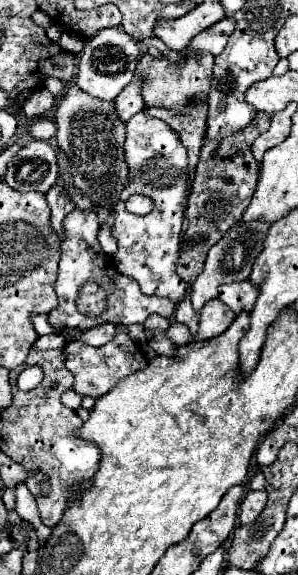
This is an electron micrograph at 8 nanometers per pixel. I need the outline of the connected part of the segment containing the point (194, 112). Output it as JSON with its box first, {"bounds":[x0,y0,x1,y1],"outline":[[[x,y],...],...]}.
{"bounds":[145,102,207,184],"outline":[[[189,102],[183,110],[183,114],[175,114],[169,108],[145,108],[147,116],[159,118],[163,122],[167,122],[173,132],[177,132],[179,140],[183,142],[183,146],[187,148],[187,164],[189,164],[189,184],[193,180],[195,168],[197,168],[197,160],[199,160],[199,150],[203,146],[203,138],[205,138],[205,120],[207,120],[207,102]]]}

